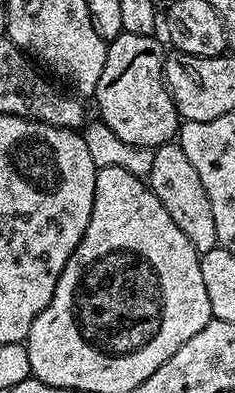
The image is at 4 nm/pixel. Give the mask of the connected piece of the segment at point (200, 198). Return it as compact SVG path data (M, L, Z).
M180 141L165 142L153 151L154 160L147 177L147 185L153 195L167 208L167 216L179 224L179 232L191 240L198 254L218 249L215 232L215 216L211 216L211 200L207 200L207 188L203 188L203 180L199 180L199 172L187 160L187 152L183 152Z

